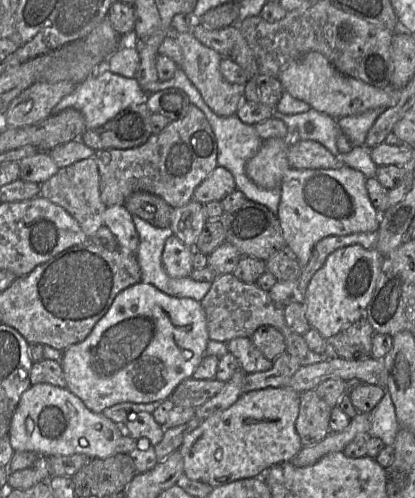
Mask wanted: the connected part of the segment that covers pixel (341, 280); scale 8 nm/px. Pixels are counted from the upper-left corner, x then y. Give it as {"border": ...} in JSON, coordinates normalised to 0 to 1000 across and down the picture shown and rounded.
{"border":[[[865,490],[824,496],[786,518],[781,532],[752,556],[733,596],[742,649],[786,683],[880,637],[916,554],[923,514],[904,500]]]}

